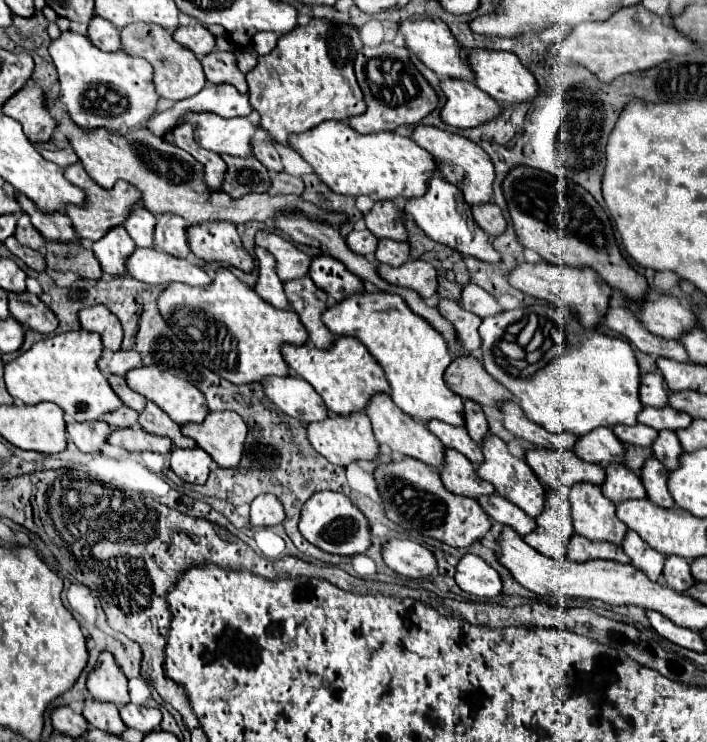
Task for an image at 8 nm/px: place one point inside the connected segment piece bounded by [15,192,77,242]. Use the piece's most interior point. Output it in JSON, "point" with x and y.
{"point":[53,225]}

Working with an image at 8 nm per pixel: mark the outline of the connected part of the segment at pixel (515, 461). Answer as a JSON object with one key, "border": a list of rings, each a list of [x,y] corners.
{"border":[[[493,434],[485,436],[481,450],[483,450],[483,462],[477,466],[479,478],[491,482],[499,496],[507,498],[513,504],[519,504],[521,510],[525,510],[529,516],[533,516],[533,518],[539,516],[543,512],[543,506],[545,506],[545,488],[539,484],[535,472],[527,466],[527,462],[523,458],[511,456],[507,450],[507,444]]]}

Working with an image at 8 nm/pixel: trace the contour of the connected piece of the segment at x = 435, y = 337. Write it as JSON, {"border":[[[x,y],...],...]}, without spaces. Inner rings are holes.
{"border":[[[357,292],[347,296],[345,300],[327,306],[323,310],[323,322],[329,328],[331,334],[347,334],[347,336],[355,336],[367,350],[369,354],[379,362],[379,366],[385,370],[385,378],[391,386],[391,398],[393,402],[409,416],[413,416],[415,420],[423,420],[429,422],[431,418],[455,424],[455,426],[463,426],[463,398],[455,392],[451,392],[443,380],[443,372],[445,368],[451,364],[451,356],[447,352],[447,344],[445,338],[441,334],[435,332],[435,328],[421,316],[417,316],[399,294],[391,294],[391,292]]]}

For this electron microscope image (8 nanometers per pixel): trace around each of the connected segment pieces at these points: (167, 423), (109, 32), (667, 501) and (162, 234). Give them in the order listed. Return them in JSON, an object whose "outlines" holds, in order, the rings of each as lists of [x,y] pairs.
{"outlines":[[[[147,402],[145,410],[139,414],[139,424],[141,424],[143,430],[147,430],[149,434],[171,438],[177,448],[195,448],[195,446],[197,446],[191,438],[183,436],[181,426],[175,424],[155,402]]],[[[91,16],[91,20],[87,22],[87,32],[89,32],[89,40],[105,50],[105,52],[115,52],[121,50],[121,42],[119,42],[119,30],[107,22],[101,16]]],[[[651,456],[643,462],[641,482],[647,490],[647,498],[663,508],[671,508],[675,504],[667,490],[667,474],[669,474],[669,470],[655,456]]],[[[175,214],[159,216],[155,232],[153,232],[155,248],[177,258],[187,258],[187,254],[191,252],[187,246],[187,234],[185,234],[187,226],[189,224],[181,216],[175,216]]]]}

